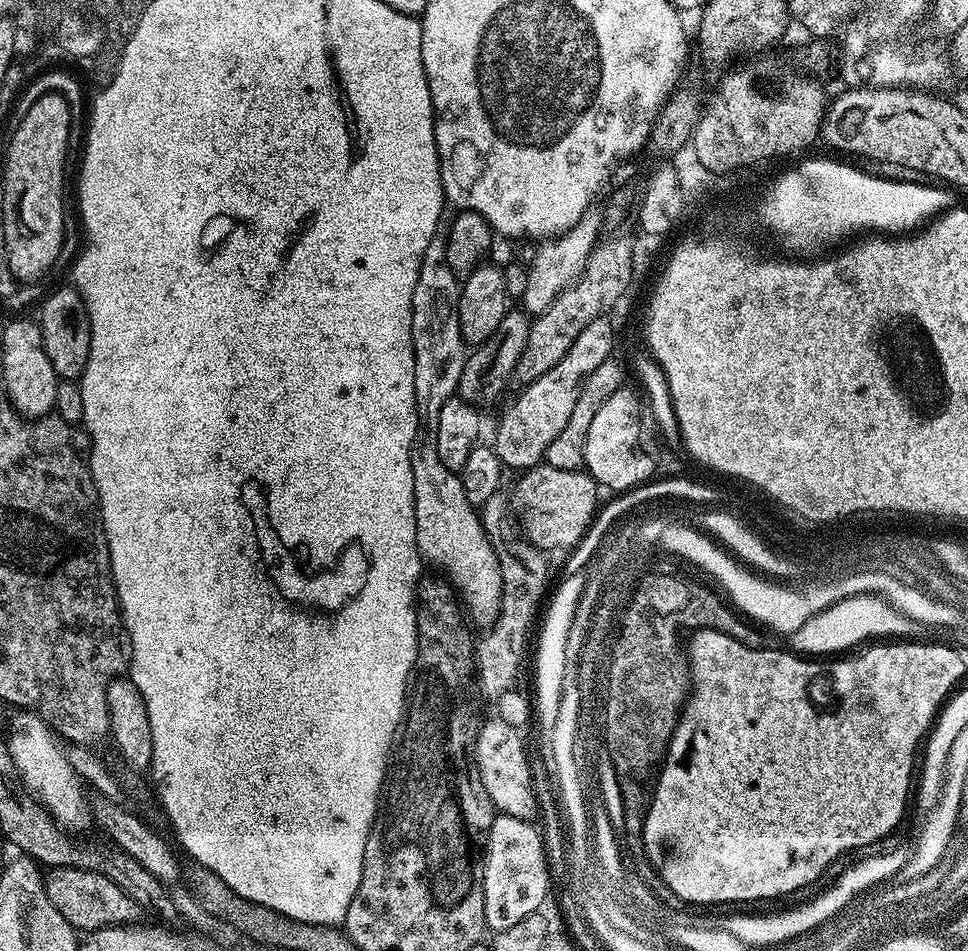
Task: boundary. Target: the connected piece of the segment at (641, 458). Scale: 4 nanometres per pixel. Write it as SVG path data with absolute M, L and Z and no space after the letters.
M625 386L614 390L598 414L594 414L594 422L590 425L590 431L586 434L586 446L584 447L584 468L589 476L596 481L601 489L613 488L616 494L623 494L645 482L653 479L652 471L656 464L644 452L636 449L636 443L640 440L640 402L641 397L636 397Z

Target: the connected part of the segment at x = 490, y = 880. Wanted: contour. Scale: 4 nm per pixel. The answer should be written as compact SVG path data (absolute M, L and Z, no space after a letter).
M503 814L497 815L490 826L490 830L486 837L486 847L484 849L482 863L484 865L484 922L493 933L501 932L502 930L510 930L510 926L514 926L521 918L526 918L526 914L541 911L542 905L540 905L540 903L542 903L547 896L550 896L550 890L548 894L548 886L550 887L550 860L545 855L544 838L541 829L537 827L537 825L535 828L535 826L532 825L532 822L529 822L528 820L519 820L513 816L506 816Z

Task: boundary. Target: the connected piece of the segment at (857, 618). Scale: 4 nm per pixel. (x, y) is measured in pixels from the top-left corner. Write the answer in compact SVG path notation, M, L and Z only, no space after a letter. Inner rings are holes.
M857 600L852 604L841 601L831 603L823 611L812 615L806 622L799 624L790 636L791 649L803 656L823 656L830 652L840 654L868 638L922 638L927 633L922 628L904 628L904 620L896 616L896 612L888 612L884 604L877 600ZM792 637L792 640L791 640Z

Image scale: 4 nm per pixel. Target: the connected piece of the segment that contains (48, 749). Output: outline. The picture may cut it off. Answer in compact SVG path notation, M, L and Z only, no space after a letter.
M20 710L15 714L17 716L8 724L6 739L21 785L35 797L39 806L49 813L61 829L72 833L90 827L92 822L94 824L94 808L90 800L88 804L88 796L84 793L86 784L68 761L68 752L60 749L61 741L56 733L31 710Z

